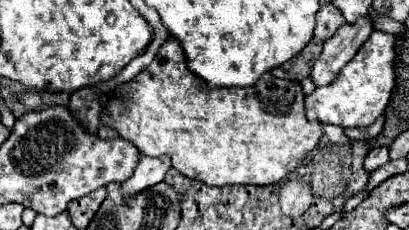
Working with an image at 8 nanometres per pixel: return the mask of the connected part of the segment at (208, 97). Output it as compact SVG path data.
M167 38L167 42L159 48L155 60L147 70L137 74L129 84L125 84L117 94L109 96L107 110L109 116L105 124L117 130L119 136L131 140L141 154L161 156L167 154L173 160L173 168L177 168L183 176L205 182L209 186L225 186L225 184L255 184L269 186L277 184L293 172L305 156L319 144L323 136L323 124L311 122L305 116L303 108L303 90L299 82L281 80L263 74L253 86L247 88L209 88L203 78L193 74L187 68L187 58L179 40Z

